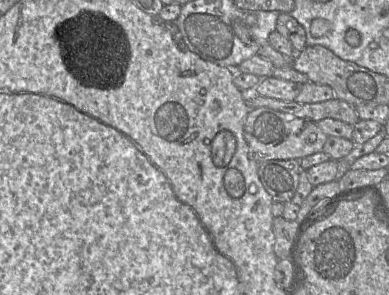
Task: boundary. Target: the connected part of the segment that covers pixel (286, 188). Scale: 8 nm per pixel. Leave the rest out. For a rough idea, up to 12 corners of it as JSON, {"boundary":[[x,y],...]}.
{"boundary":[[297,159],[257,160],[273,201],[293,198],[302,171]]}

